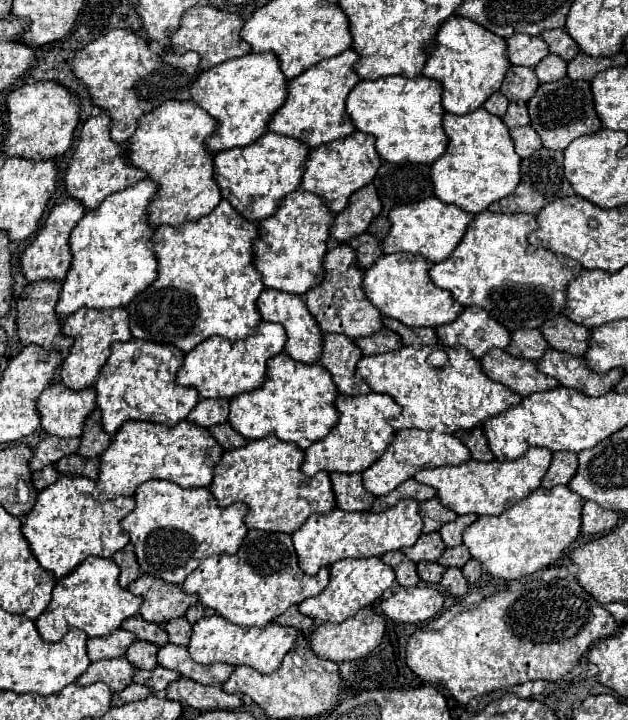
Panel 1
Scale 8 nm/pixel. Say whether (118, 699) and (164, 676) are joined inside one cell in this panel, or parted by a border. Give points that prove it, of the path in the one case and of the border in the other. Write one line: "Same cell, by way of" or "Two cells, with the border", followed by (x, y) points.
Two cells, with the border (134, 682), (150, 687), (154, 691), (154, 694)

